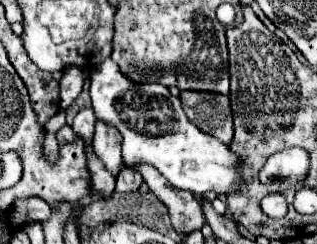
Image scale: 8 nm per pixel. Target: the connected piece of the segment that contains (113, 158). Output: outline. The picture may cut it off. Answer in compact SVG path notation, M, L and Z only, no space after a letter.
M97 120L95 126L95 138L93 148L105 170L109 170L113 176L121 170L121 146L119 146L119 132L115 128L103 126L103 122Z

